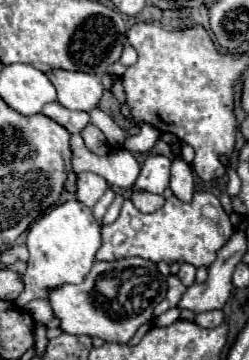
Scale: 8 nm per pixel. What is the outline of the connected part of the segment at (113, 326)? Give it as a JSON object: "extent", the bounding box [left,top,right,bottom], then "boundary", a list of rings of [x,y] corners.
{"extent":[50,258,168,344],"boundary":[[[124,258],[116,262],[96,262],[82,284],[66,284],[62,290],[54,290],[54,294],[50,294],[50,304],[64,332],[126,344],[142,324],[152,320],[152,312],[166,298],[166,292],[168,280],[154,262]]]}

